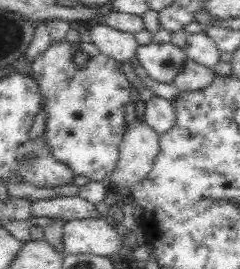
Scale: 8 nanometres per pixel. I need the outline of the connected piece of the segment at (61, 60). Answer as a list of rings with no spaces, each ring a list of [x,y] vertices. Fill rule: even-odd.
[[[64,40],[64,42],[53,41],[49,48],[36,56],[31,62],[31,67],[33,78],[36,79],[42,96],[41,109],[46,111],[45,131],[42,137],[46,140],[49,153],[60,162],[67,164],[74,174],[86,176],[90,181],[104,182],[112,188],[108,174],[116,168],[119,159],[119,144],[127,130],[124,121],[125,106],[131,102],[134,92],[123,71],[122,63],[102,54],[92,42],[80,41],[70,44]],[[76,50],[88,53],[88,64],[84,68],[72,66],[72,57]]]

